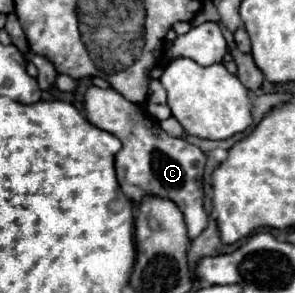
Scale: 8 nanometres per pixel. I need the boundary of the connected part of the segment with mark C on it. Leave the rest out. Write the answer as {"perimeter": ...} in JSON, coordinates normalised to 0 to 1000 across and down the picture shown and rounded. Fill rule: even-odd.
{"perimeter":[[[305,297],[285,324],[285,372],[305,420],[319,420],[332,440],[393,461],[414,481],[414,509],[393,529],[393,597],[420,666],[461,693],[475,693],[488,672],[576,679],[583,693],[603,700],[603,713],[624,734],[637,809],[644,816],[671,809],[705,768],[705,741],[685,700],[692,693],[685,597],[692,597],[698,529],[685,522],[678,549],[678,509],[664,495],[563,461],[536,427],[536,413],[522,413],[488,365],[441,352],[380,297],[366,304]],[[671,618],[678,618],[678,679],[671,679]]]}

